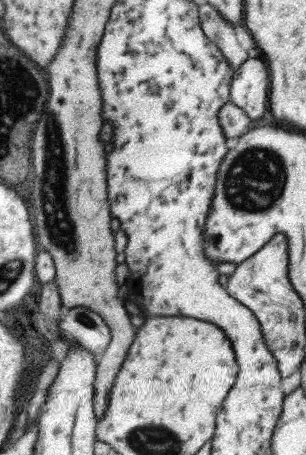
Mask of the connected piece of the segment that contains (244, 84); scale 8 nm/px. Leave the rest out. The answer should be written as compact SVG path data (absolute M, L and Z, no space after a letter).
M260 56L247 58L232 73L228 101L240 107L249 119L257 119L268 107L268 83L268 72Z

